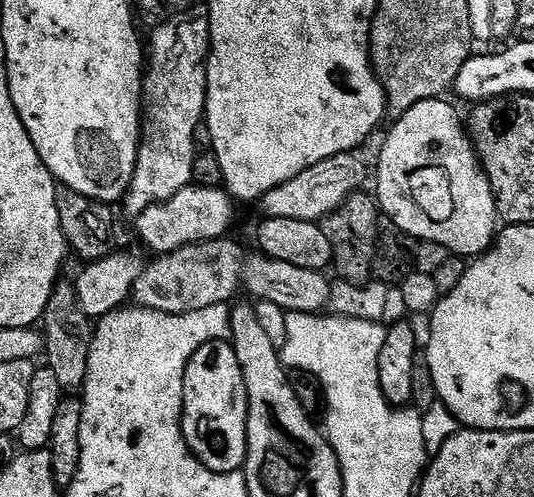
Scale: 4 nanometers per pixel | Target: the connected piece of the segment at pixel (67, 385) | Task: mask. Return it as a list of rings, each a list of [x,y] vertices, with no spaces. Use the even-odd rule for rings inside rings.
[[[66,279],[60,280],[56,285],[41,318],[41,332],[45,358],[47,357],[46,368],[51,369],[53,375],[57,375],[57,383],[61,383],[63,390],[82,390],[89,367],[93,321],[79,310],[75,286],[70,280],[68,282]]]

